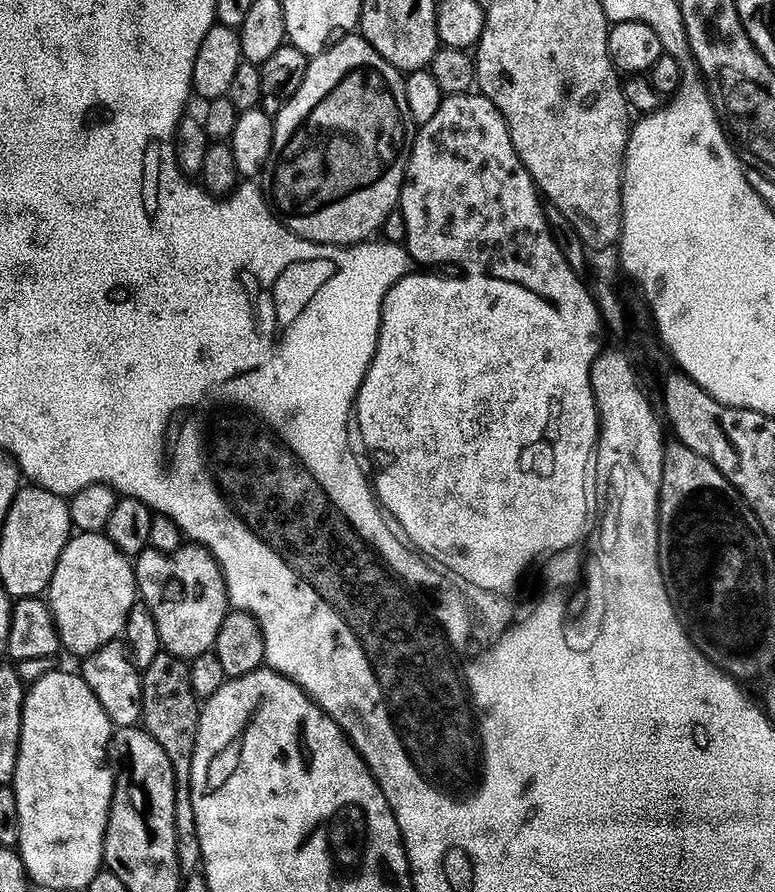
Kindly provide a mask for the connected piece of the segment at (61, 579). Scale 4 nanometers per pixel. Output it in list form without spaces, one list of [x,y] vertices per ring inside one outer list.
[[[99,532],[73,535],[48,583],[46,603],[52,611],[63,651],[73,652],[79,658],[92,656],[125,631],[131,608],[138,603],[133,561],[119,552],[107,535]]]

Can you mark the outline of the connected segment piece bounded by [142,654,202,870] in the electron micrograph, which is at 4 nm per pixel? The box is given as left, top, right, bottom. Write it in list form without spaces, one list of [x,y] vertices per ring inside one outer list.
[[[160,654],[150,667],[142,672],[142,728],[152,735],[152,740],[161,748],[163,759],[172,763],[176,779],[176,834],[180,851],[180,867],[199,869],[200,843],[194,822],[190,782],[192,781],[192,755],[196,752],[196,728],[200,725],[198,698],[192,693],[190,668],[185,661],[167,654]]]

